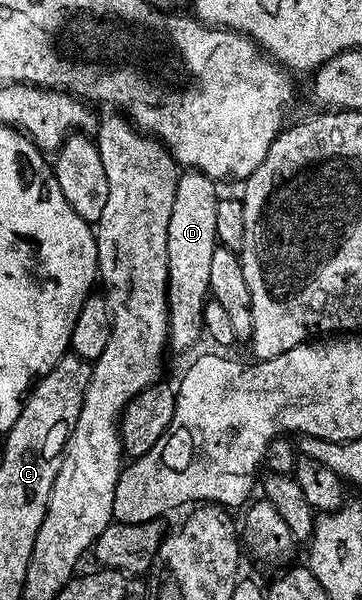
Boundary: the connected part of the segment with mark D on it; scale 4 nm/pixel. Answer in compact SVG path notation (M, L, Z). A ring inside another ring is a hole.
M183 170L176 181L176 198L172 201L172 217L168 217L168 293L166 304L170 314L168 347L173 351L186 351L198 338L203 338L202 314L210 294L208 272L212 253L220 246L216 233L216 205L220 198L219 184L199 171Z

